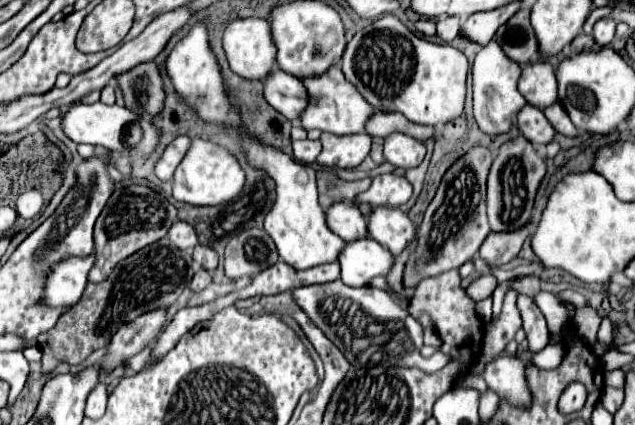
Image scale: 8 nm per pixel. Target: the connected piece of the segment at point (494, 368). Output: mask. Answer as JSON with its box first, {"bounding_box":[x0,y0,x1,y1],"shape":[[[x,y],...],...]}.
{"bounding_box":[483,357,531,407],"shape":[[[505,357],[505,359],[497,359],[493,363],[489,363],[483,371],[483,379],[487,383],[489,389],[493,389],[501,399],[507,399],[511,405],[517,405],[517,407],[527,407],[531,403],[531,393],[529,393],[529,387],[525,383],[525,363],[521,363],[519,359],[513,359],[513,357]]]}

